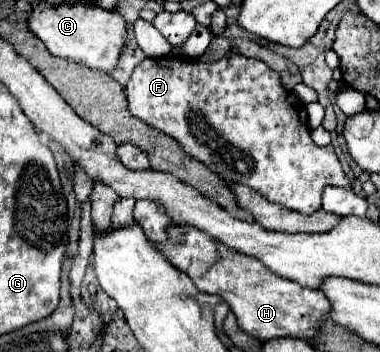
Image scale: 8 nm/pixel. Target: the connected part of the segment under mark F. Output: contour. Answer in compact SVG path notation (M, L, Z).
M231 52L215 62L181 56L145 58L133 70L129 84L125 86L125 94L131 116L177 140L183 152L219 172L225 182L245 184L263 194L267 200L289 210L303 214L317 212L321 208L323 188L353 188L353 178L345 176L333 146L321 148L311 140L305 102L299 100L295 92L285 90L279 82L279 74L257 58L247 58L237 52Z

